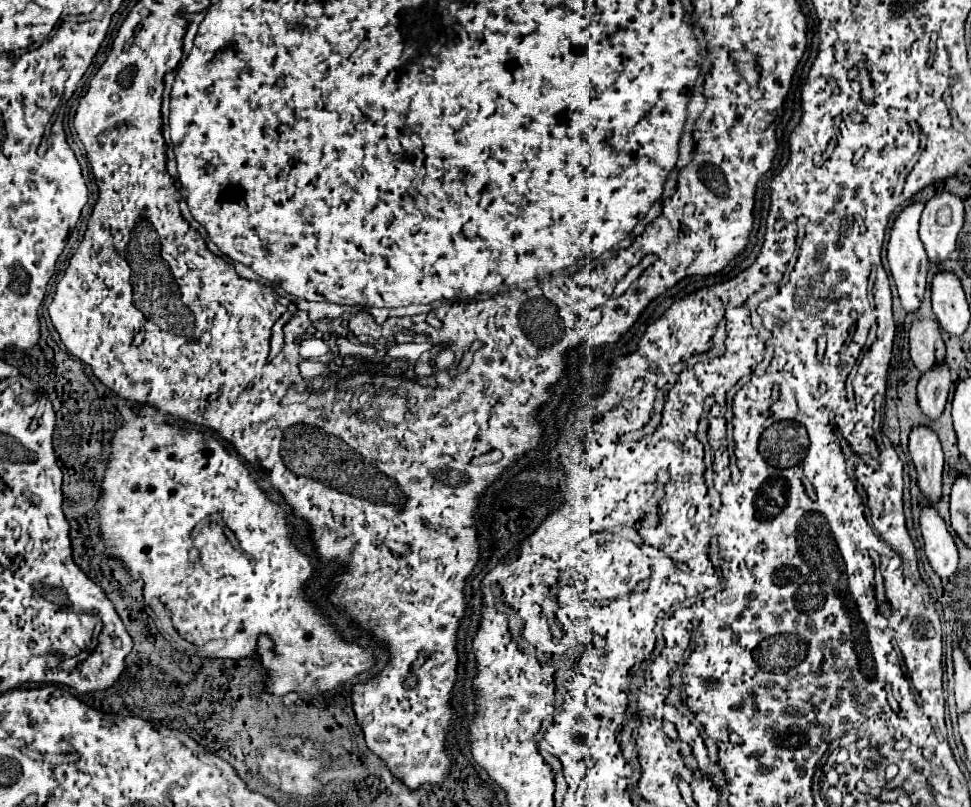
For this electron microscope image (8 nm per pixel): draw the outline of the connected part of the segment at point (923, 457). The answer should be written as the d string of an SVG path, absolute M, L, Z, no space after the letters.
M915 427L909 435L909 453L917 469L917 483L931 505L941 501L943 449L929 427Z

